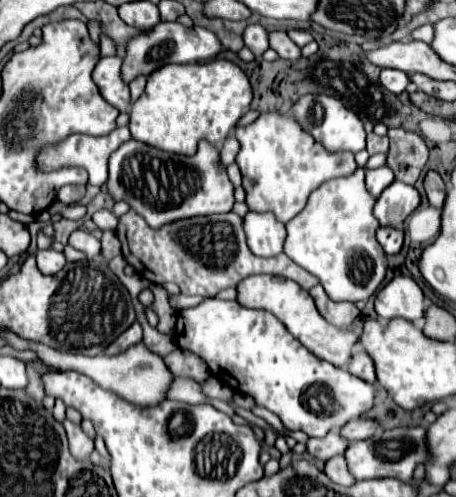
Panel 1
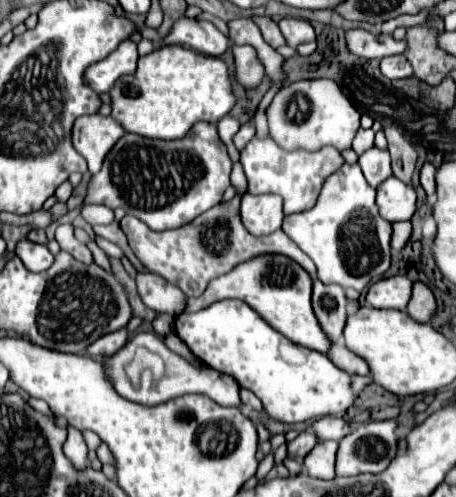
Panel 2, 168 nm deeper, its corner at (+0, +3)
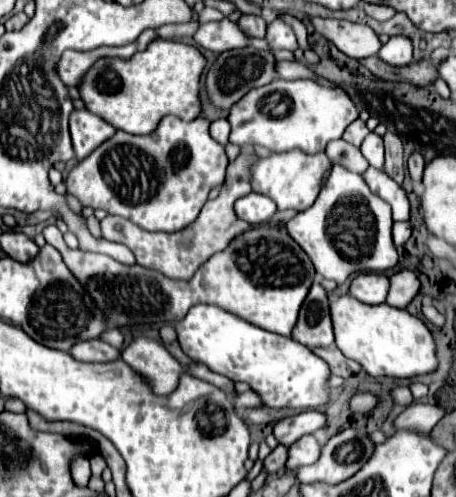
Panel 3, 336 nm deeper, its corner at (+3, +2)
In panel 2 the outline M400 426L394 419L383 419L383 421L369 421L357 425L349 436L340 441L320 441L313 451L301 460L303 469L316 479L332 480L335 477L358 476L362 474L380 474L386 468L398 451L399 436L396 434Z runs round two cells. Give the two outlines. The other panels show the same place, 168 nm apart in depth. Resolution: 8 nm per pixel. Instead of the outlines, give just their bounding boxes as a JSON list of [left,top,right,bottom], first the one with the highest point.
[[336,419,400,477],[301,441,339,480]]

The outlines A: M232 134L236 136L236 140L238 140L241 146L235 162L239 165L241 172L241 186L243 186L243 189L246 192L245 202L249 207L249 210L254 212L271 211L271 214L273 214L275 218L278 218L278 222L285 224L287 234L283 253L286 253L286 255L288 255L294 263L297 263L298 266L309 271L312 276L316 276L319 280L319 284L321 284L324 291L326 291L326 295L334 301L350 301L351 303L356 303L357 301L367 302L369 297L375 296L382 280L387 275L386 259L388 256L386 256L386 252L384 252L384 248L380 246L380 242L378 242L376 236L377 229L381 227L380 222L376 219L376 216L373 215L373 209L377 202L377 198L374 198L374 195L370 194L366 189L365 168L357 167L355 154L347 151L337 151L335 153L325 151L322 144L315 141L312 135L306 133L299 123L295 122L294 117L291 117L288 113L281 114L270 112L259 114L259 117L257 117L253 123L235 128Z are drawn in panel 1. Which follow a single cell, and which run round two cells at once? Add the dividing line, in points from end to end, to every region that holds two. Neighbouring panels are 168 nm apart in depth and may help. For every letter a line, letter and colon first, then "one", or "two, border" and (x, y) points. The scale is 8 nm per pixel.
A: two, border (357, 167), (344, 176), (335, 176), (322, 182), (309, 195), (305, 207), (285, 224)

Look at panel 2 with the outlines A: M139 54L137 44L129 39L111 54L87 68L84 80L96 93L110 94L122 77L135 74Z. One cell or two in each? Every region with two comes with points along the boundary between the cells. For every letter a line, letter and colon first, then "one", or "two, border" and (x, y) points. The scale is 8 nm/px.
A: one

